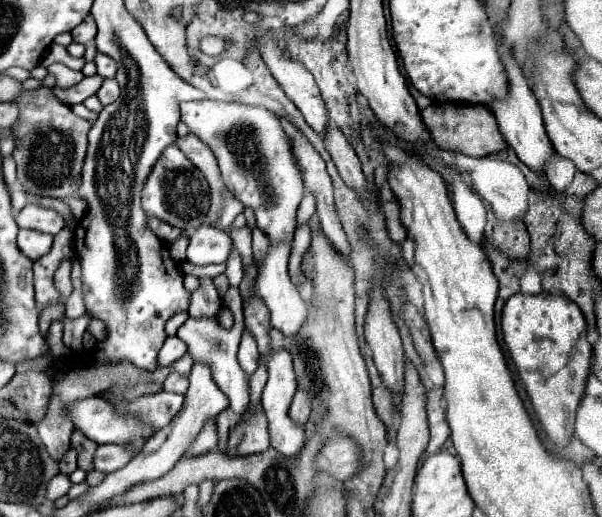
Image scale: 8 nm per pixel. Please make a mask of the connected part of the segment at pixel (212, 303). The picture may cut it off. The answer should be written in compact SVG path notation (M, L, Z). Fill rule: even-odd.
M199 277L199 287L191 291L189 299L189 315L191 317L215 317L219 311L219 295L215 291L211 277Z

